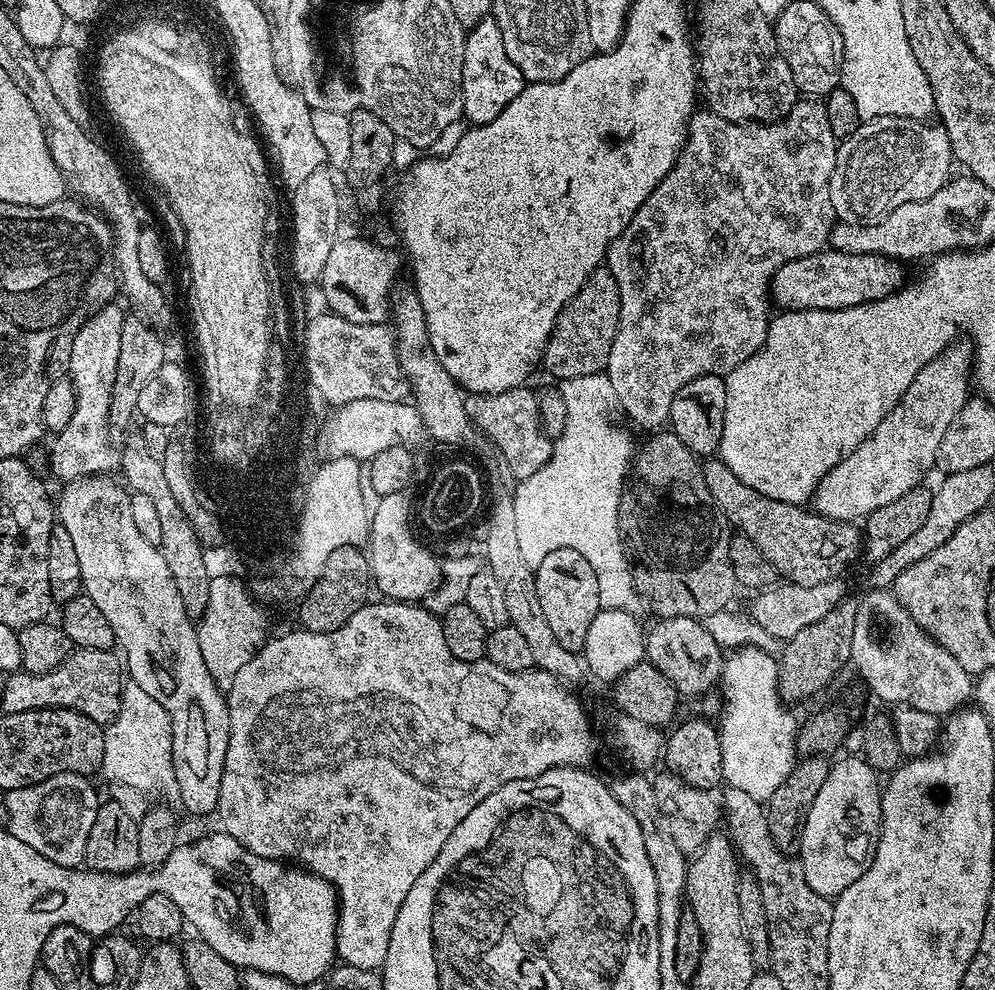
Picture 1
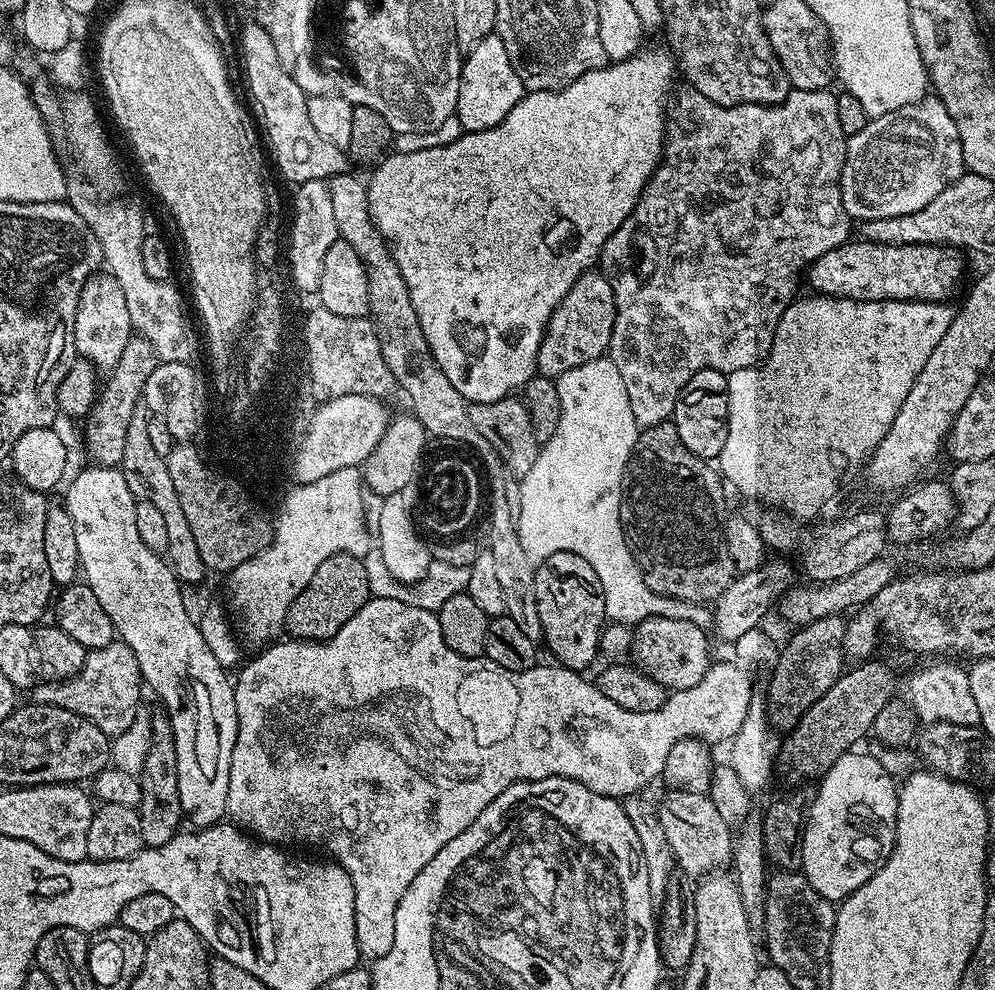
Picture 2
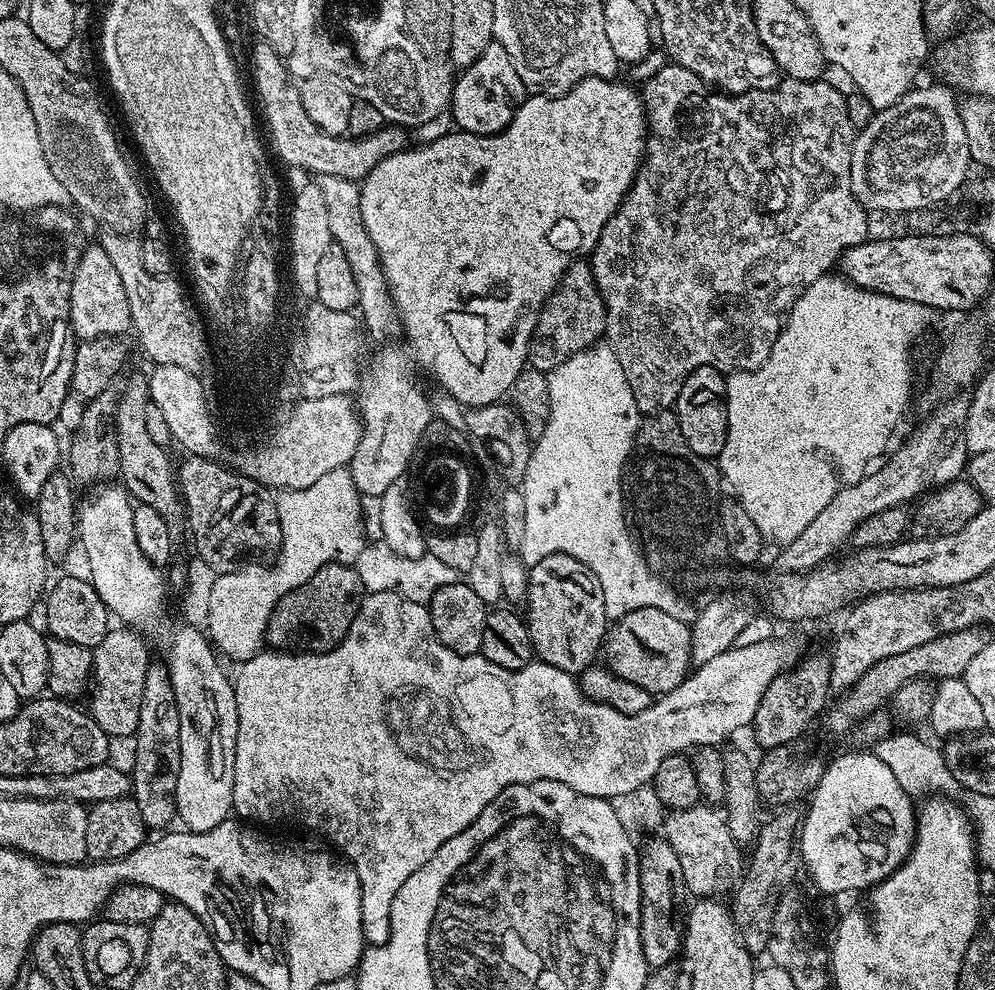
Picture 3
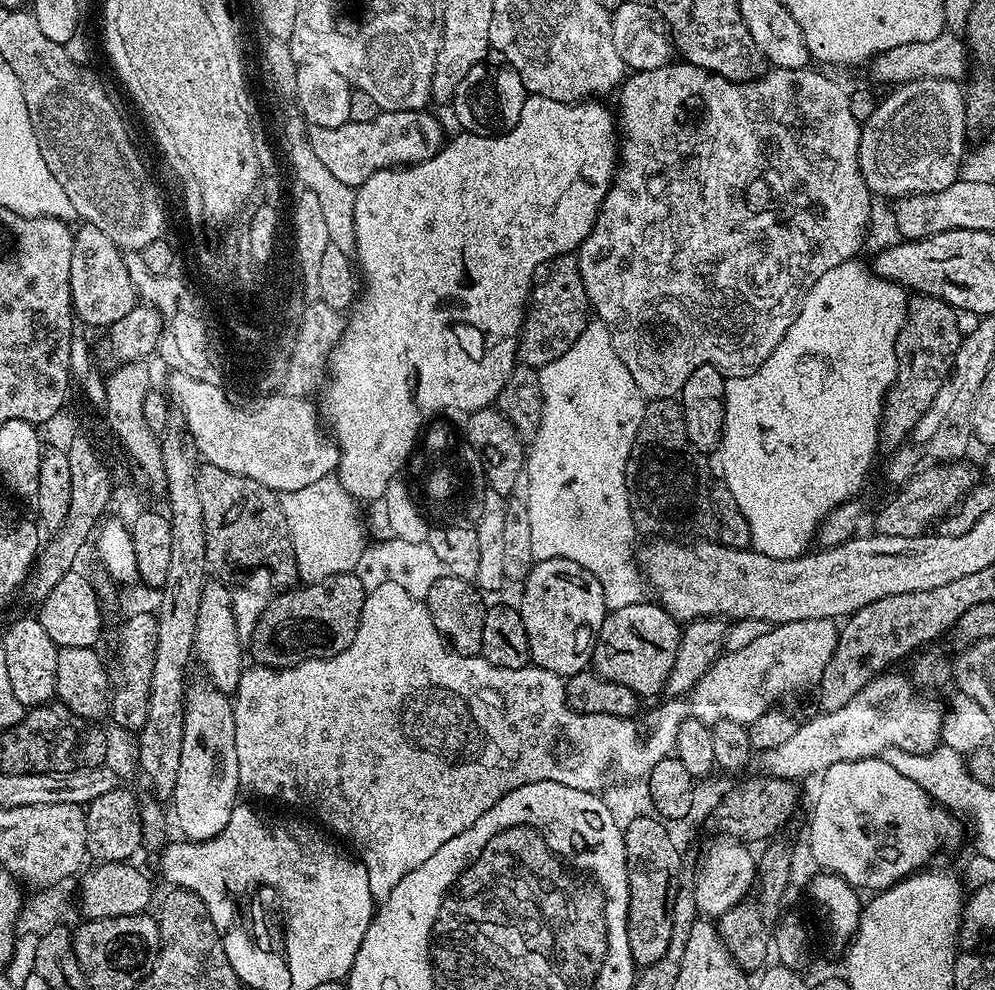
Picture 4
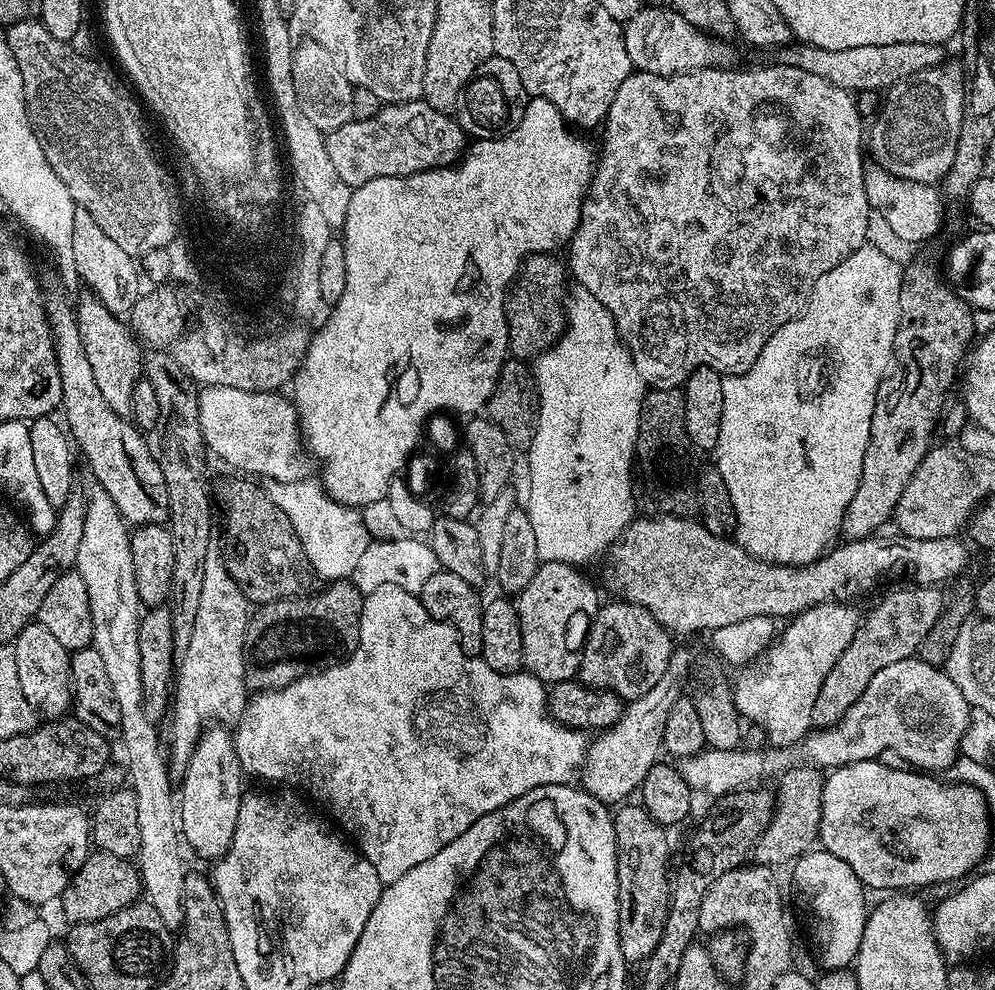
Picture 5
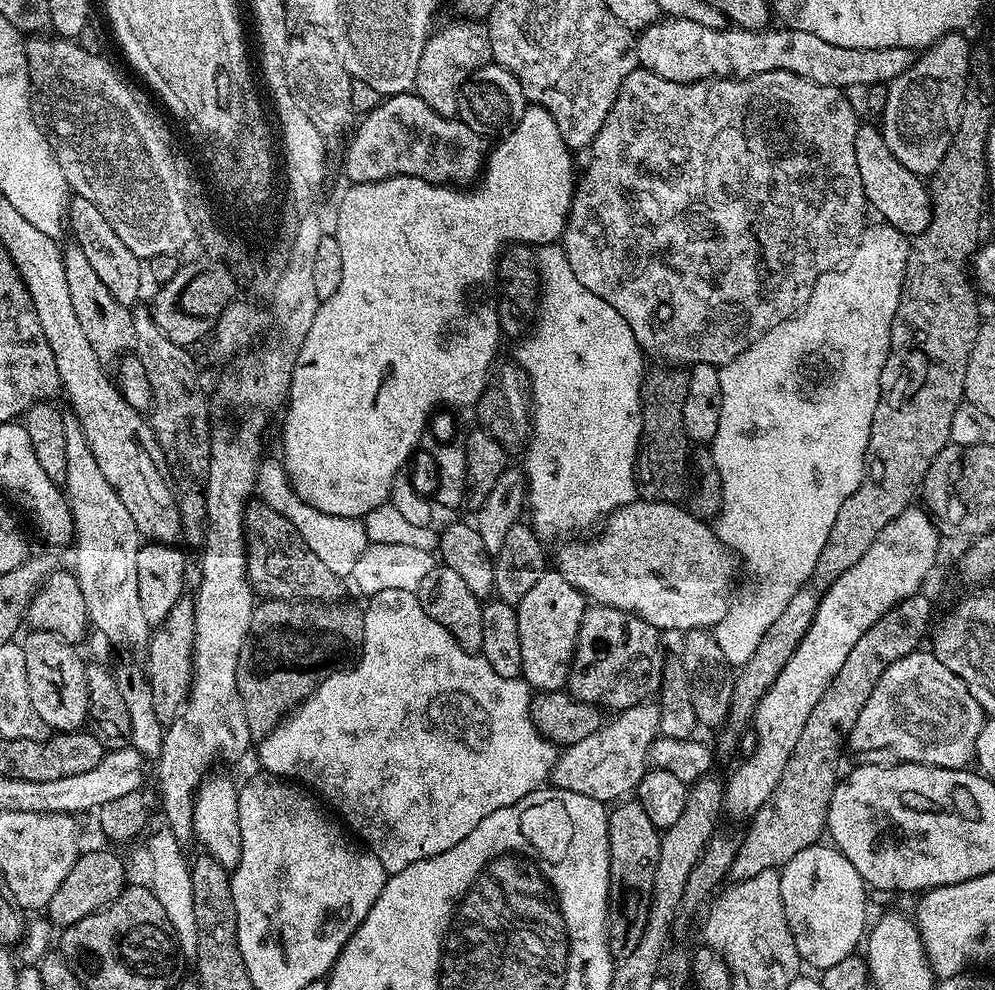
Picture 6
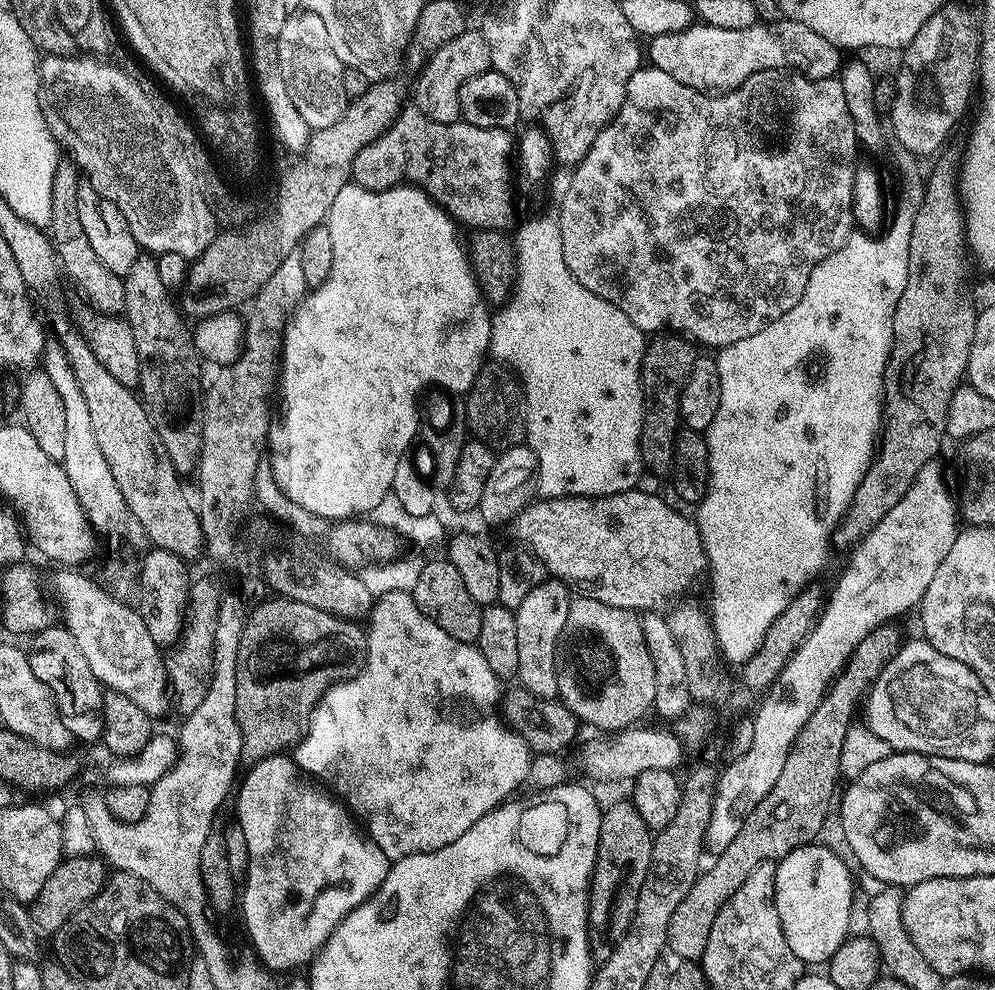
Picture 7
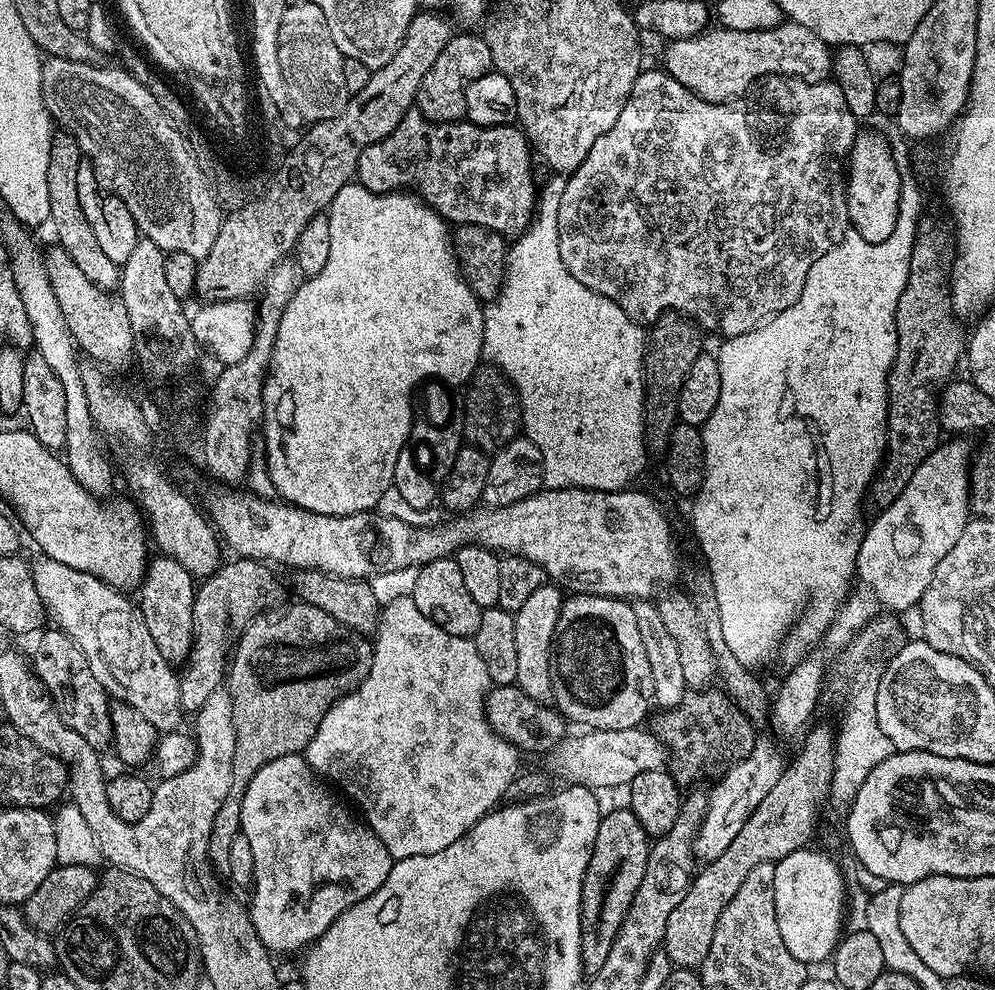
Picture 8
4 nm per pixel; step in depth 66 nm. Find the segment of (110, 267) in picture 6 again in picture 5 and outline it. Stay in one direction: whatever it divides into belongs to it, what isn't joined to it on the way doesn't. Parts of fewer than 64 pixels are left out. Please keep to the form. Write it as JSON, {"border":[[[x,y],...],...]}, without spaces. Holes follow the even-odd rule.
{"border":[[[77,207],[74,214],[74,262],[77,277],[88,283],[87,291],[114,313],[128,314],[142,295],[142,273],[137,261],[81,207]]]}

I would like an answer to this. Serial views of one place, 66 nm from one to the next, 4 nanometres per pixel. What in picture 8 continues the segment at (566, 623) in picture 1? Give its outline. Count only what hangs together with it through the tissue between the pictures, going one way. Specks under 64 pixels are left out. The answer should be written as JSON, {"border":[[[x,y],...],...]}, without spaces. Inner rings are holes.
{"border":[[[544,582],[514,614],[515,651],[518,654],[518,678],[515,685],[539,704],[551,705],[554,701],[554,686],[550,678],[552,639],[565,599],[565,593],[555,583]]]}

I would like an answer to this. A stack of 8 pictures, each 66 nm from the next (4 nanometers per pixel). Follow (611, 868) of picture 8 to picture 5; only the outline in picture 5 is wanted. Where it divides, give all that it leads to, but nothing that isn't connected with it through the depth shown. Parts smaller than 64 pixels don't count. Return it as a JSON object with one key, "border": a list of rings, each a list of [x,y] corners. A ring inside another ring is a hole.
{"border":[[[639,802],[617,807],[612,821],[618,862],[618,938],[629,965],[640,966],[662,942],[663,927],[670,907],[670,868],[665,825],[654,822]]]}

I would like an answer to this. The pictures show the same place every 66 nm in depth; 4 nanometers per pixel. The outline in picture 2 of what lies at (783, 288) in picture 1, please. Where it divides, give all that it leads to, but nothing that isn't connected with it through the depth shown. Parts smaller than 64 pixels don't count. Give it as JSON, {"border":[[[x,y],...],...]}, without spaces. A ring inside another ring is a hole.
{"border":[[[863,238],[849,239],[834,250],[826,250],[806,269],[806,280],[813,293],[821,296],[841,296],[847,300],[930,300],[948,302],[964,280],[965,253],[942,244],[879,244]]]}

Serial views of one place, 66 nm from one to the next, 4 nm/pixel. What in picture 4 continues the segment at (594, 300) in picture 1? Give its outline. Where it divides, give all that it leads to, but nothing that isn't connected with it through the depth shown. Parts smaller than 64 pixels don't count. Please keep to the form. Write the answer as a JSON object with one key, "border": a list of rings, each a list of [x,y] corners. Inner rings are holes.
{"border":[[[561,254],[554,257],[548,261],[543,276],[544,281],[541,284],[539,281],[533,287],[524,313],[524,323],[527,331],[532,331],[532,336],[524,334],[516,341],[517,361],[537,370],[554,362],[554,358],[562,358],[562,354],[566,354],[566,350],[574,346],[574,342],[590,322],[586,286],[582,282],[580,262],[575,255]]]}

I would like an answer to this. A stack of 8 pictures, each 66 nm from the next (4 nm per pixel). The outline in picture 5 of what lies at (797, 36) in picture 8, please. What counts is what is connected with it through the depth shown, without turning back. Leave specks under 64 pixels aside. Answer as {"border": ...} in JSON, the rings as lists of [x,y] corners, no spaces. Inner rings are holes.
{"border":[[[641,7],[634,18],[623,25],[626,54],[637,72],[649,72],[659,76],[676,76],[680,72],[693,72],[699,68],[723,68],[729,63],[728,48],[721,39],[695,28],[686,22],[680,12],[671,7]],[[789,42],[779,49],[778,60],[786,66],[806,70],[806,74],[818,74],[818,78],[826,78],[826,82],[834,82],[834,86],[857,94],[864,90],[880,92],[893,88],[898,82],[918,74],[922,69],[941,63],[945,59],[944,50],[941,45],[926,42],[894,42],[854,46],[846,50],[822,50],[822,46]]]}

